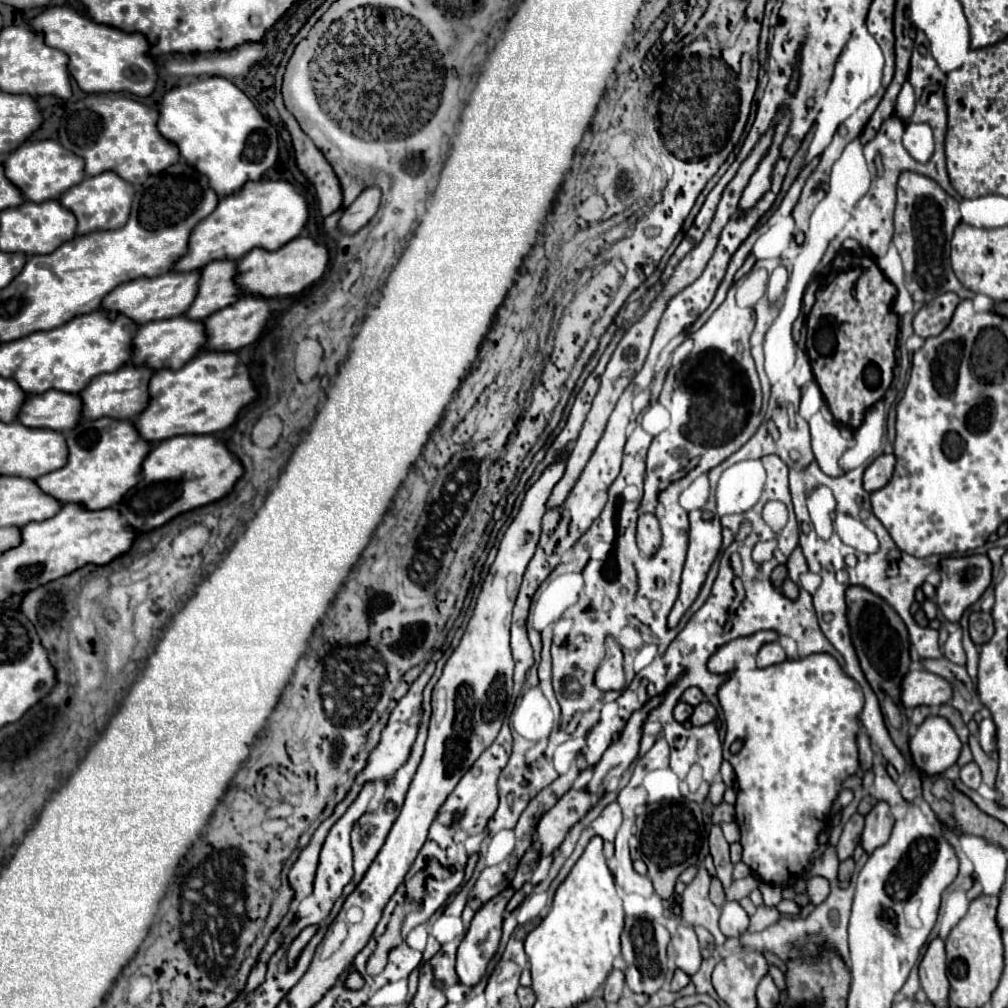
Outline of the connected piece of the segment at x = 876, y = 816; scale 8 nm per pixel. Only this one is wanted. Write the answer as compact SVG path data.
M877 801L877 805L865 815L865 831L861 835L861 843L867 853L881 847L889 839L891 829L893 829L893 821L895 819L893 819L889 803Z

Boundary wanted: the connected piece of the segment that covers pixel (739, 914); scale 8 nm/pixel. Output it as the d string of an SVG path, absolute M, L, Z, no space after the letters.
M727 901L721 909L721 919L719 927L725 937L741 937L747 931L749 917L745 909L737 901Z

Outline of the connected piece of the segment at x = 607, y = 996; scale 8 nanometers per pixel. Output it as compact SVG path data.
M613 969L611 975L607 977L605 985L603 985L603 999L605 999L605 1003L617 1003L619 1001L621 991L623 991L623 981L625 981L623 971Z

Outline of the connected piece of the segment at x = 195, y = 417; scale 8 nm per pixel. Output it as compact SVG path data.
M201 351L179 371L161 369L149 381L149 403L133 421L147 443L159 443L175 435L209 435L227 429L243 405L255 399L247 367L233 353Z

